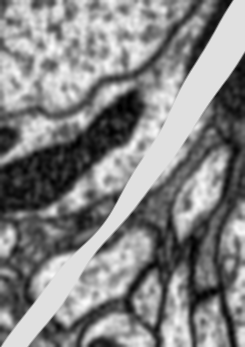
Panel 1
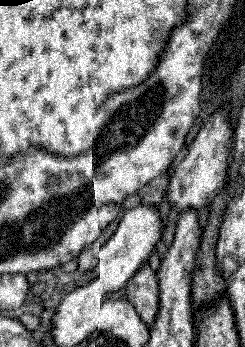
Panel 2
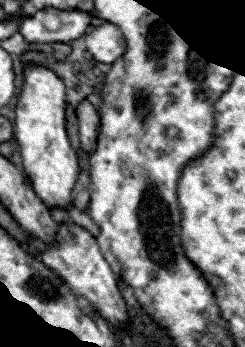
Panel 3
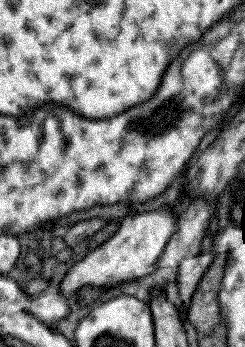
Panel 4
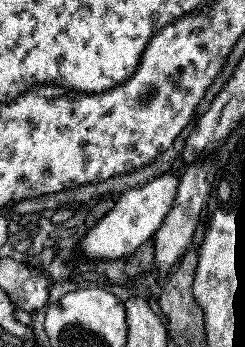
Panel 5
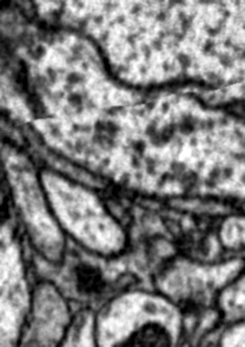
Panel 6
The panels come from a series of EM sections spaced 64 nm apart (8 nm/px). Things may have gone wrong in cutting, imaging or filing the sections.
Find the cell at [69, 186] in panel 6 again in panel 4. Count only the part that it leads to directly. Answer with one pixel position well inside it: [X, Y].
[142, 239]

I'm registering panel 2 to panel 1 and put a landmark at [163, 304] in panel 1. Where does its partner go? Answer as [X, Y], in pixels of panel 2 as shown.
[155, 291]

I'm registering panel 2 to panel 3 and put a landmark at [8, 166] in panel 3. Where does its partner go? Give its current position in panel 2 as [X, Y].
[168, 264]

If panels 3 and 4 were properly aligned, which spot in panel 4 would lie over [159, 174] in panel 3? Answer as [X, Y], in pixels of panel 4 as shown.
[98, 140]

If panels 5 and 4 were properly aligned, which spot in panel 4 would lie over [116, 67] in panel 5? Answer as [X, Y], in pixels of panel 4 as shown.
[130, 88]

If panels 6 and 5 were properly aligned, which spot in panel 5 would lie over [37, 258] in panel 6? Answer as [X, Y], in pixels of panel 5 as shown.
[187, 252]

